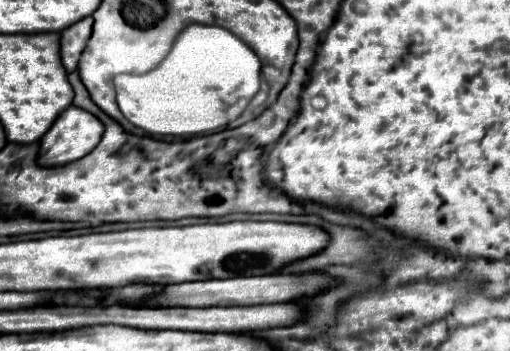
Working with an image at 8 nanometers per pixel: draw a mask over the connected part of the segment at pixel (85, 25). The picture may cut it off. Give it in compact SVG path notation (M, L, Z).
M92 16L72 24L70 28L62 30L60 34L60 54L62 54L62 64L68 72L76 70L78 66L78 60L80 60L80 54L82 50L86 48L86 42L90 38L90 32L92 32Z

